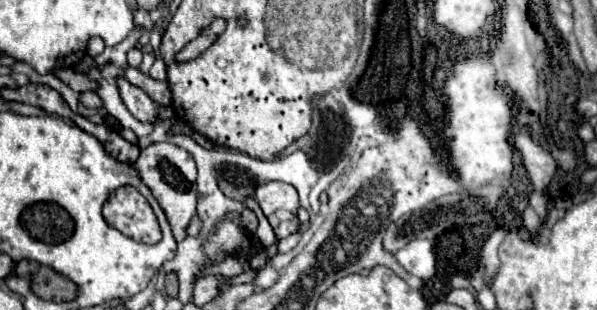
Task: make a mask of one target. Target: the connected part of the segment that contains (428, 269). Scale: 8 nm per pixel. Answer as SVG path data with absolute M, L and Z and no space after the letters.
M428 239L410 241L396 253L398 263L410 273L420 279L430 279L436 273L436 255L434 243Z

